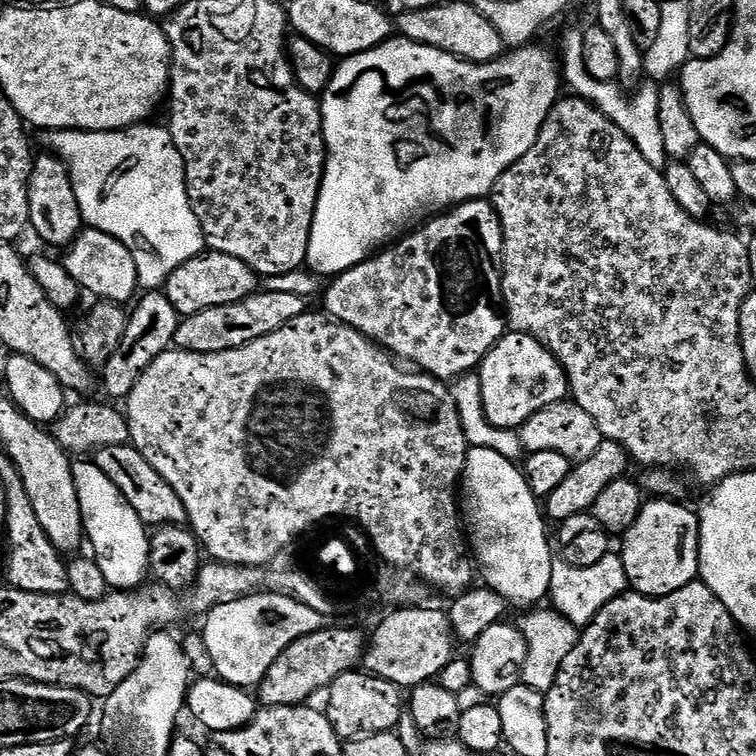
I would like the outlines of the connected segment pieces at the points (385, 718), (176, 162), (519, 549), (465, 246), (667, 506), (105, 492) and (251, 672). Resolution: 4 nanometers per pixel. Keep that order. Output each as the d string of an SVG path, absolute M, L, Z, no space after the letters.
M363 670L343 672L328 689L330 706L326 715L330 726L334 726L334 730L344 742L355 740L357 736L391 732L406 712L406 700L401 689Z
M145 122L137 124L134 128L126 128L118 132L56 130L51 133L51 151L59 156L60 161L68 168L68 173L70 174L72 185L76 191L76 197L78 198L80 217L84 219L84 223L87 227L97 228L106 234L110 234L114 238L118 238L118 242L122 242L122 246L126 246L126 250L130 250L130 254L134 254L134 266L138 266L138 282L140 283L140 288L144 290L163 289L165 282L168 280L168 275L171 274L175 268L182 266L182 262L190 262L190 258L200 255L206 248L204 235L202 234L202 226L190 206L190 198L186 190L186 174L184 173L182 154L178 154L178 146L174 146L174 138L168 133L167 127L160 125L159 128L158 125L152 123L153 122Z
M469 447L468 457L464 463L464 475L462 477L462 487L458 492L458 512L462 517L462 528L466 533L467 543L470 545L471 555L474 557L475 567L484 575L483 583L489 588L493 588L504 601L509 605L512 604L528 604L524 606L536 606L540 599L546 596L546 564L544 568L544 560L551 561L554 556L554 544L550 539L546 523L545 513L542 511L541 501L532 493L530 486L526 482L521 465L515 460L507 460L502 458L502 454L498 454L498 450L486 450L485 448Z
M487 199L455 205L358 266L341 272L329 283L332 284L329 288L327 285L323 289L323 311L379 344L397 361L425 372L435 380L451 382L458 376L475 373L484 355L506 335L506 316L500 294L503 241L500 219Z
M652 498L638 514L634 526L624 533L624 549L618 558L624 563L631 591L641 596L665 596L682 590L700 575L700 518L672 498Z
M94 462L72 465L74 486L78 490L78 502L86 509L86 540L96 553L94 559L112 590L135 590L145 583L148 570L149 529L130 510L130 502L122 498L118 486L98 470Z
M263 590L234 602L220 603L203 620L201 636L215 675L225 683L243 688L257 687L286 646L328 626L326 616L304 603Z

